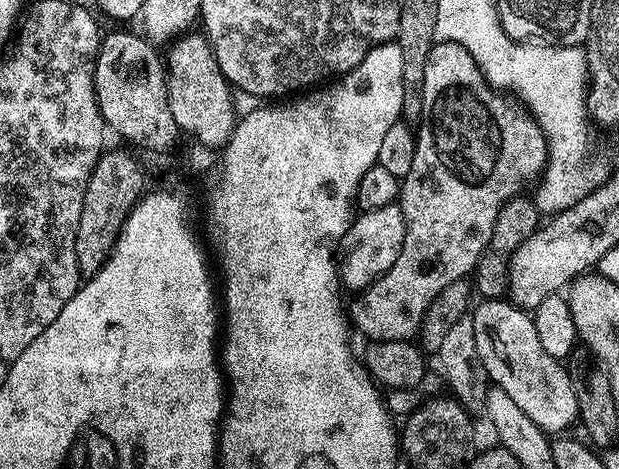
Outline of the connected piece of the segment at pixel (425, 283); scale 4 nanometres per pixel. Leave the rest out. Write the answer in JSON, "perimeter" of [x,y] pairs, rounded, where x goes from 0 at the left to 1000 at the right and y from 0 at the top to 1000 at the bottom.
{"perimeter":[[[701,90],[683,147],[677,269],[670,279],[674,307],[664,369],[645,390],[645,439],[654,458],[648,537],[625,582],[578,627],[583,631],[570,646],[570,672],[567,663],[569,695],[575,704],[578,697],[596,727],[666,725],[683,695],[696,642],[703,642],[729,599],[766,584],[771,559],[790,533],[806,446],[813,446],[819,429],[853,409],[848,405],[876,380],[887,343],[887,299],[861,239],[834,209],[805,198],[748,96]]]}

